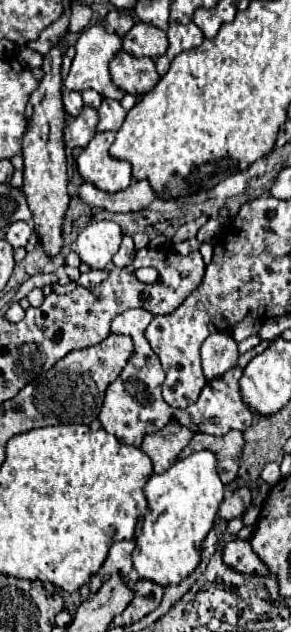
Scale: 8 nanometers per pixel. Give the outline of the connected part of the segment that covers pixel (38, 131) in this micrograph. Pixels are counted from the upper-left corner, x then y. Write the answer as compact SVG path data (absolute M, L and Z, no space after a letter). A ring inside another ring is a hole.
M54 45L42 63L42 79L38 81L38 89L30 95L26 105L26 135L24 135L24 191L28 197L28 205L32 211L34 227L40 235L40 241L46 253L56 255L62 247L62 219L68 209L70 195L66 191L68 175L66 175L66 153L64 153L64 129L66 129L66 109L62 103L62 51Z

